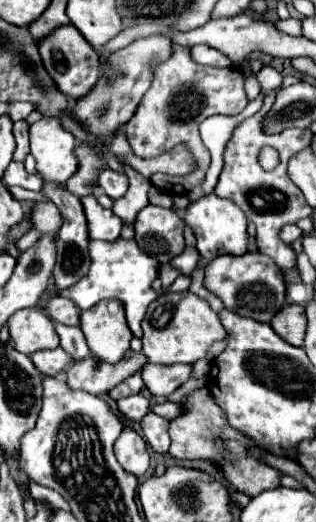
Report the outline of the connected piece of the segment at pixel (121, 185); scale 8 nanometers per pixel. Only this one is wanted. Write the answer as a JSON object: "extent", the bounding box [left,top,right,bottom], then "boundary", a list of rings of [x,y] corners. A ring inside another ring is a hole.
{"extent":[98,167,128,199],"boundary":[[[106,167],[102,171],[98,183],[100,183],[100,187],[104,189],[104,193],[110,199],[120,199],[128,191],[128,177],[126,175],[120,175],[120,173],[114,173],[110,167]]]}

